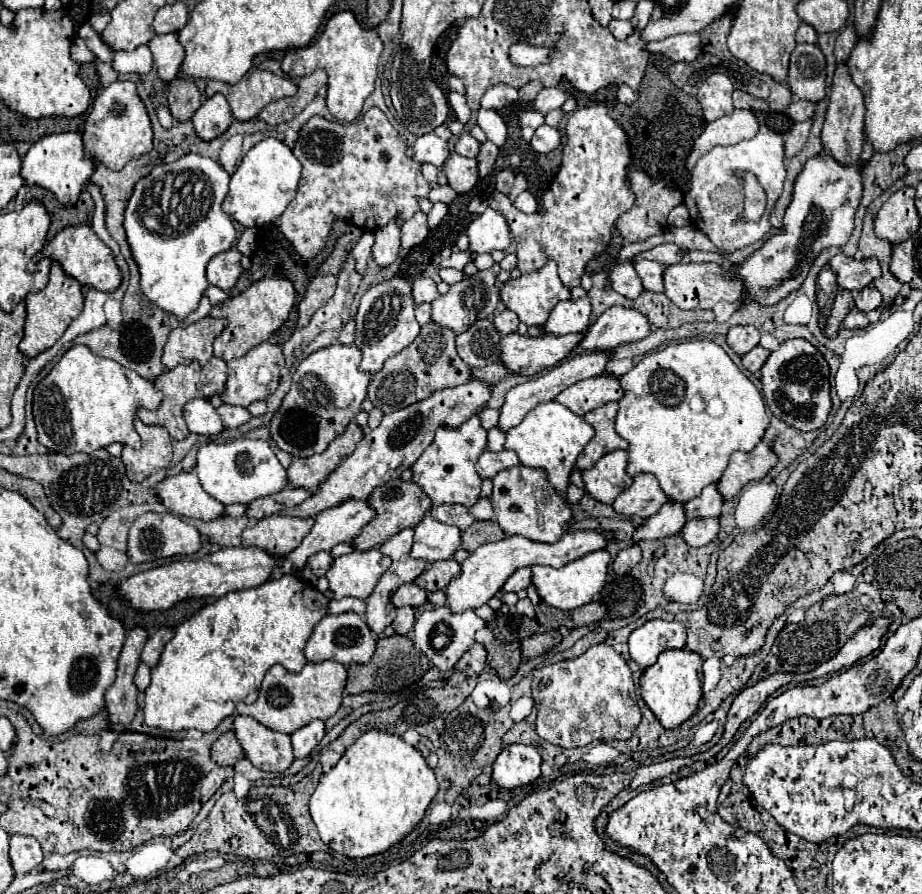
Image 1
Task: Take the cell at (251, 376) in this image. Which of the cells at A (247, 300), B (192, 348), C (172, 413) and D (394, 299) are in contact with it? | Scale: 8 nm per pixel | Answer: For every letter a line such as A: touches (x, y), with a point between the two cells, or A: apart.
A: touches (248, 350)
B: apart
C: touches (226, 378)
D: apart

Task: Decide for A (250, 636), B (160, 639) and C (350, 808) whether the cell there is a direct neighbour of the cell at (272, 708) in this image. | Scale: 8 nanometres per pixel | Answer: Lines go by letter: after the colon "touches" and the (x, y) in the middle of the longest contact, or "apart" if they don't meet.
A: touches (263, 679)
B: apart
C: apart

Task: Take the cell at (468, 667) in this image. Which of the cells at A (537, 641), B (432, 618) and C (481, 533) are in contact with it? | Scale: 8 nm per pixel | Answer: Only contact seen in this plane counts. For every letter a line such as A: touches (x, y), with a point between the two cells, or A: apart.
A: apart
B: touches (463, 654)
C: apart

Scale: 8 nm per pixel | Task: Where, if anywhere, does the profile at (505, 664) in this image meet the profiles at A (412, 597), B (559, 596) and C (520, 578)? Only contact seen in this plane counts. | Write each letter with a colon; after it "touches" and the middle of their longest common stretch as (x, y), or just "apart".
A: apart
B: apart
C: apart

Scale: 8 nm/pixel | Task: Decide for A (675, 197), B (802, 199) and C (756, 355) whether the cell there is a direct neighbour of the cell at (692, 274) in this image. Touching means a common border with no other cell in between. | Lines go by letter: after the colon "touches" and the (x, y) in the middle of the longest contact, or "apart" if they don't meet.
A: apart
B: touches (739, 280)
C: apart

